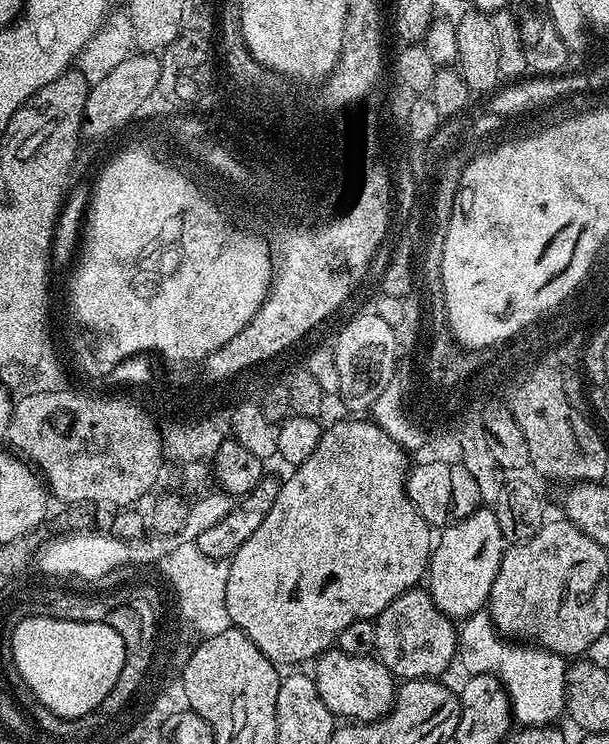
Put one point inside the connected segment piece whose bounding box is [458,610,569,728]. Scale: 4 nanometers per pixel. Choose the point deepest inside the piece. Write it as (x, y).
(534, 679)

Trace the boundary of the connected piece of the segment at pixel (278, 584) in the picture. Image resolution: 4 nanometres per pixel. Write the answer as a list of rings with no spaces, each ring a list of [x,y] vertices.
[[[347,418],[321,431],[320,441],[318,447],[314,449],[314,454],[310,454],[306,462],[295,465],[289,471],[292,473],[289,474],[288,481],[285,479],[281,483],[278,498],[274,498],[274,506],[270,506],[270,514],[262,518],[262,526],[258,526],[258,530],[254,530],[254,534],[250,534],[250,538],[246,538],[246,542],[242,542],[240,549],[230,558],[225,602],[231,627],[246,633],[254,642],[254,646],[258,646],[258,650],[262,650],[262,654],[266,654],[266,658],[270,658],[277,666],[285,666],[284,664],[300,666],[303,660],[315,661],[323,652],[327,652],[335,645],[338,634],[342,634],[342,630],[346,630],[350,622],[372,620],[379,616],[382,610],[386,610],[386,606],[390,606],[394,598],[417,587],[425,579],[428,562],[432,559],[434,529],[424,521],[422,514],[418,514],[414,502],[410,502],[408,497],[406,481],[410,471],[409,453],[377,423],[371,419],[368,419],[369,421],[360,419],[364,418]]]

